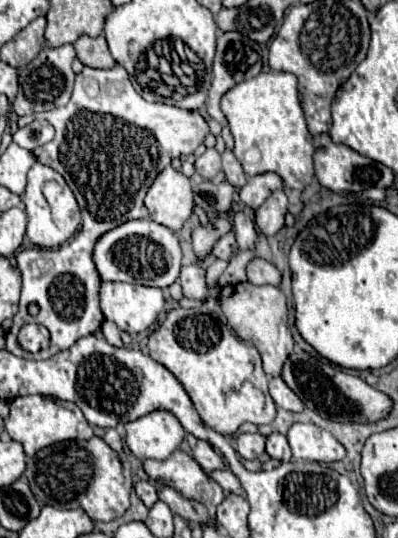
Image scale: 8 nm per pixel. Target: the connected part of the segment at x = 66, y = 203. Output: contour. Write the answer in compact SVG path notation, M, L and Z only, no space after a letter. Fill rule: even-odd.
M38 161L28 171L28 187L24 191L24 205L28 213L26 235L32 245L38 245L44 249L58 247L64 241L68 241L80 225L80 209L78 209L74 193L70 191L70 187L66 185L66 181L62 179L58 171Z

